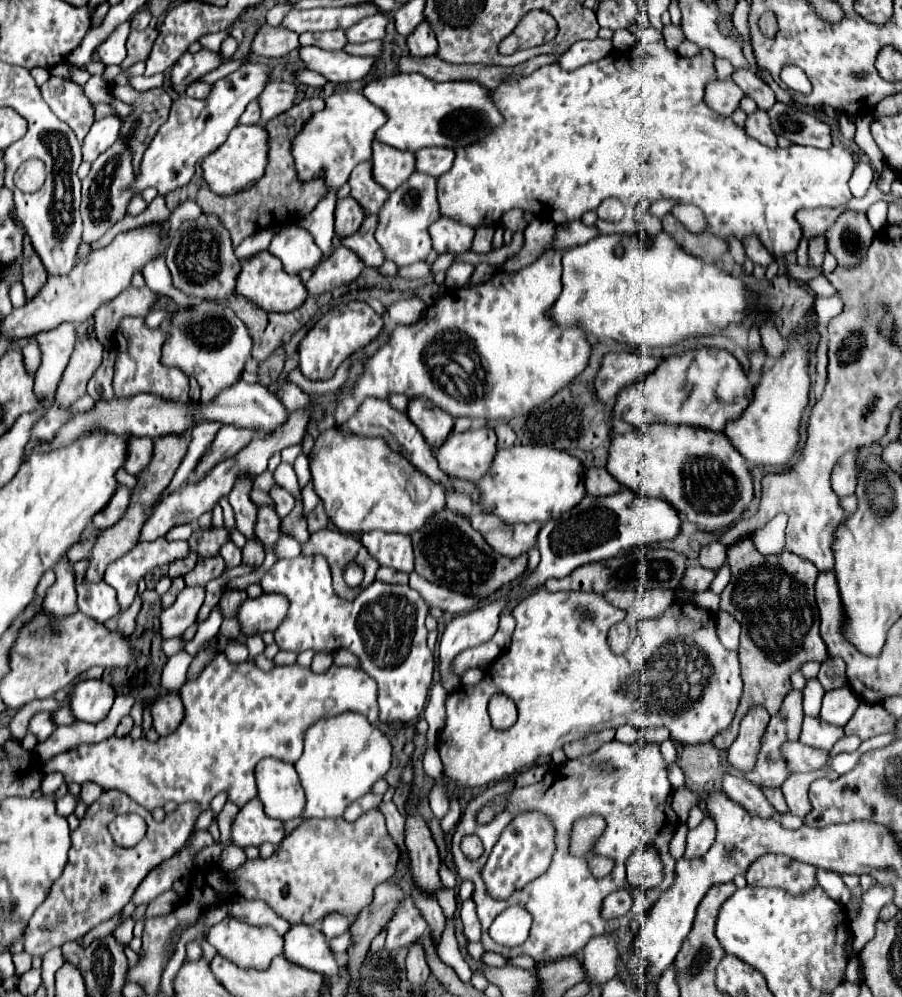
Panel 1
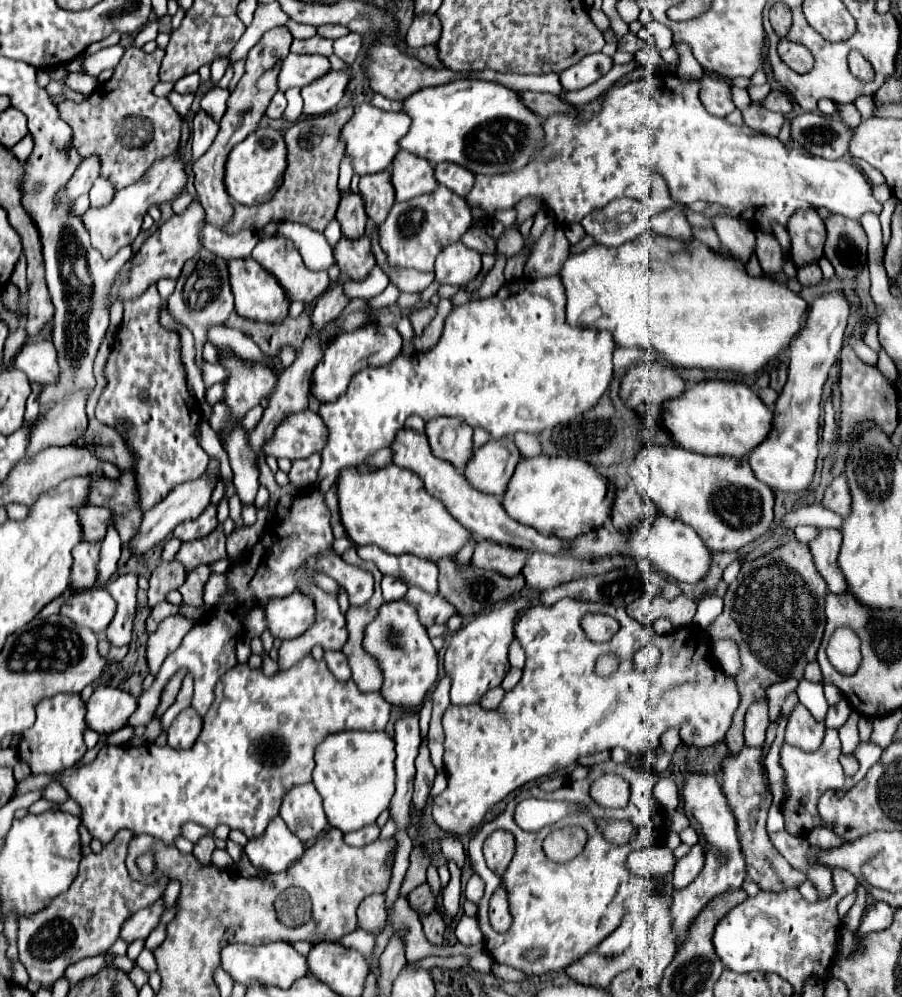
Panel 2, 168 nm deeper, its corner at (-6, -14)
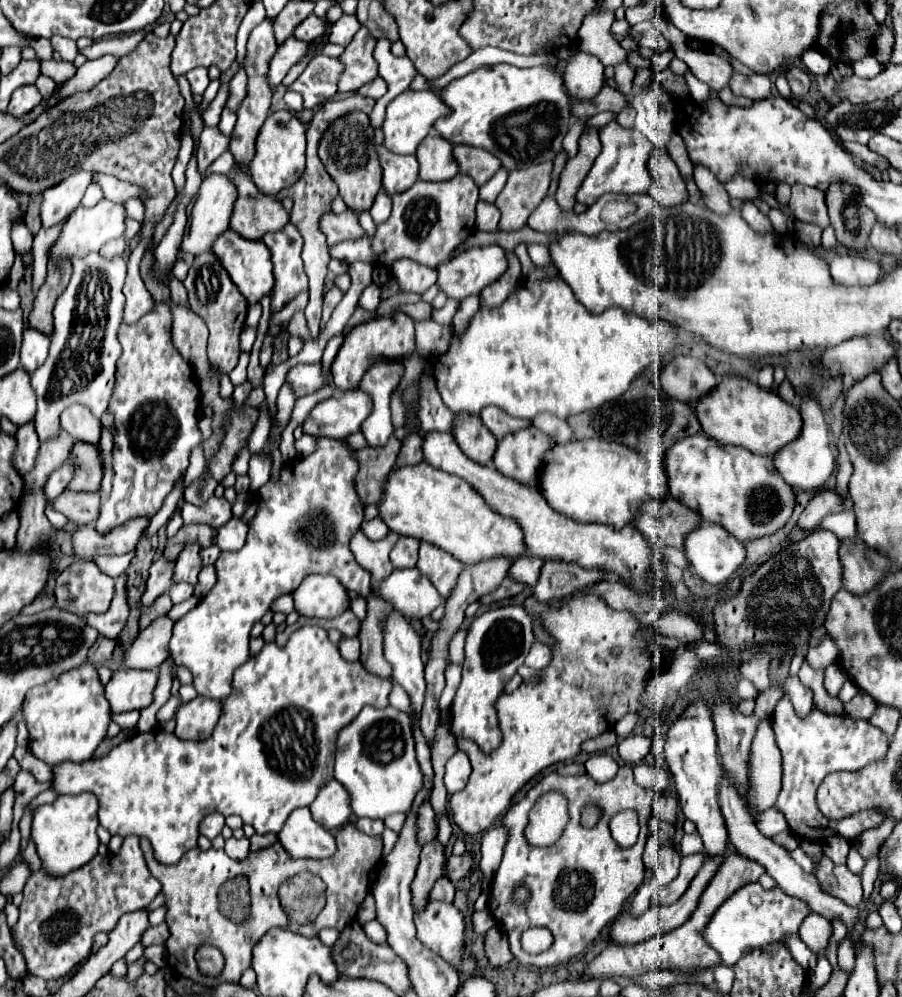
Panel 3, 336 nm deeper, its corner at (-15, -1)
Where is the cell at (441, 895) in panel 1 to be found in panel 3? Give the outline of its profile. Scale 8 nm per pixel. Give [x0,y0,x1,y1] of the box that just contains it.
[438,814,452,846]

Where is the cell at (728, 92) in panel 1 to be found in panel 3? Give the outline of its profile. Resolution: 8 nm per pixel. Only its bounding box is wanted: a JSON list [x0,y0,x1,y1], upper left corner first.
[664,28,732,90]

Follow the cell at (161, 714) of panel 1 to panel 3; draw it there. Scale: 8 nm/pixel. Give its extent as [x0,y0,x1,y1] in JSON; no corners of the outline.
[176,696,222,740]

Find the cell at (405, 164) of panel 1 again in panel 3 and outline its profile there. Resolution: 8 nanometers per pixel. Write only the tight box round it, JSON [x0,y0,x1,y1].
[418,134,458,182]

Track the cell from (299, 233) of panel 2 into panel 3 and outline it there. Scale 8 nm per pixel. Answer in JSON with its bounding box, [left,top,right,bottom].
[329,174,478,268]

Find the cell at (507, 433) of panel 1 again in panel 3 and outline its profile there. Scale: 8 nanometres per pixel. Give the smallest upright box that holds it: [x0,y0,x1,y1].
[532,414,574,444]

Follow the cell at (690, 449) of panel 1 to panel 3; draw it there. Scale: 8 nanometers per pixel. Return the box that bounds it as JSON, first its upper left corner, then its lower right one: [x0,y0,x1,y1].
[666,436,794,542]

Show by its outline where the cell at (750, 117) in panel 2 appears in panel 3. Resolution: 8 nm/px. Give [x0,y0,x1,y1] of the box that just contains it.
[730,72,772,100]

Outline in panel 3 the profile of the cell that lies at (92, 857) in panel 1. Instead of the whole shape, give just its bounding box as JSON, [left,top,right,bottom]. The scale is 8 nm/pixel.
[12,838,160,980]

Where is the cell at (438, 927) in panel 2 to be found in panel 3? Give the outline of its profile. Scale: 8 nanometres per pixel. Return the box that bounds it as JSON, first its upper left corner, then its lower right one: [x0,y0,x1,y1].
[430,876,454,902]

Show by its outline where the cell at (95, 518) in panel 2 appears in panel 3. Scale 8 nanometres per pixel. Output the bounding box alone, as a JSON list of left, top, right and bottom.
[48,490,100,526]

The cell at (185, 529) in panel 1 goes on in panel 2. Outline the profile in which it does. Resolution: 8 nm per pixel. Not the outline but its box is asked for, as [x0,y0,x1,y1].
[161,537,181,561]

